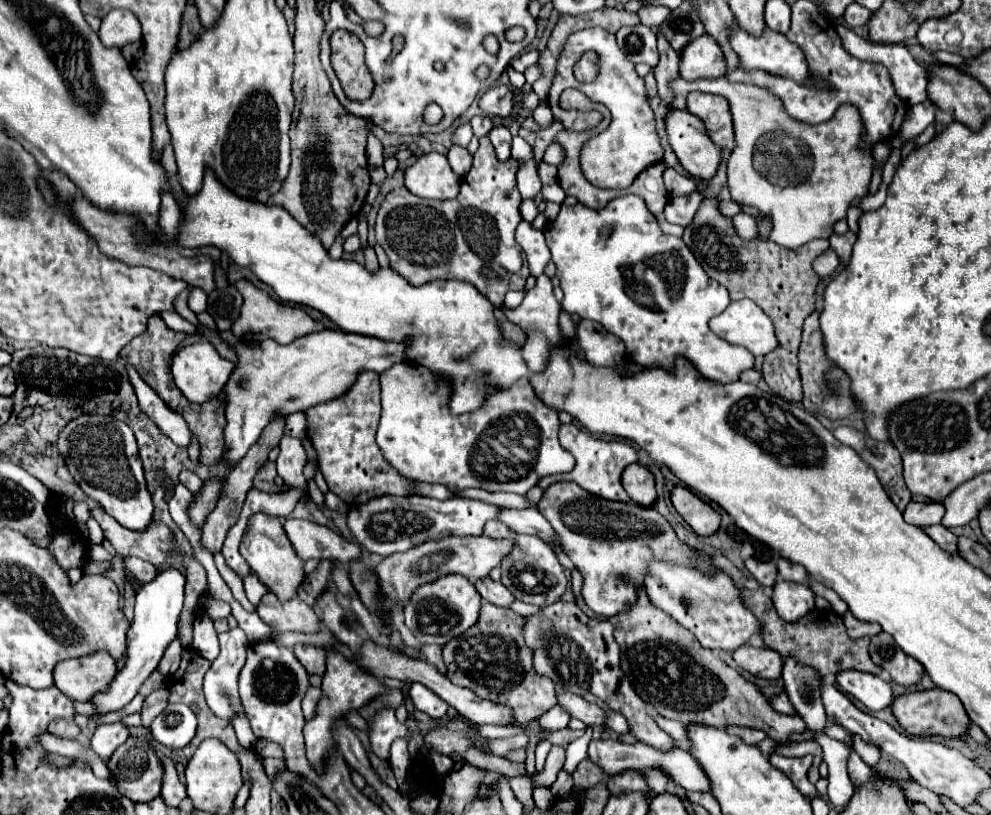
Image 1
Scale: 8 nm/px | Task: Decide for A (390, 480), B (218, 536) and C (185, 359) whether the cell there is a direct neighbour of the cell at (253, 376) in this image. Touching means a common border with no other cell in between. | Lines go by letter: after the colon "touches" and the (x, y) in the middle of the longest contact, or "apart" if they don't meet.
A: touches (344, 391)
B: touches (259, 437)
C: touches (229, 378)

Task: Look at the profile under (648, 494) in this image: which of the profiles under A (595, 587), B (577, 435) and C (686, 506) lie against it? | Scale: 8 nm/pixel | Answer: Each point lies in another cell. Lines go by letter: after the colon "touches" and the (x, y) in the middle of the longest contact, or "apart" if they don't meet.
A: touches (641, 505)
B: touches (621, 482)
C: apart

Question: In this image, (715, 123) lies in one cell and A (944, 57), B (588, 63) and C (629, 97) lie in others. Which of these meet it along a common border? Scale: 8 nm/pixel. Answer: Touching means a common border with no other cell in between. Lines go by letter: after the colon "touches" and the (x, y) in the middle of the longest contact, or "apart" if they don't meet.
A: apart
B: apart
C: apart

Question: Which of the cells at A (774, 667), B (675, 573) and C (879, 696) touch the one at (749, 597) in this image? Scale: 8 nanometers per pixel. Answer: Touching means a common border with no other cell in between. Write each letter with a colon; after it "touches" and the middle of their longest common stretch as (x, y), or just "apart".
A: touches (772, 649)
B: touches (751, 611)
C: touches (858, 669)

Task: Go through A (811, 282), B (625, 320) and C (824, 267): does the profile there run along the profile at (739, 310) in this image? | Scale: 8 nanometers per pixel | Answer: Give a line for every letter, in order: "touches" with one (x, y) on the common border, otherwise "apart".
A: touches (767, 317)
B: touches (725, 339)
C: apart

